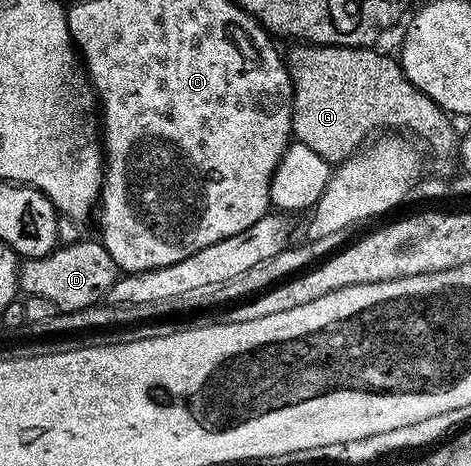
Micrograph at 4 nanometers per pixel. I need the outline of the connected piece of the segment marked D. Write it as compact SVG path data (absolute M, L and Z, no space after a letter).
M100 241L73 242L38 258L26 258L17 268L17 285L25 296L51 300L60 313L75 312L79 308L96 306L108 295L117 282L119 271L111 252Z

